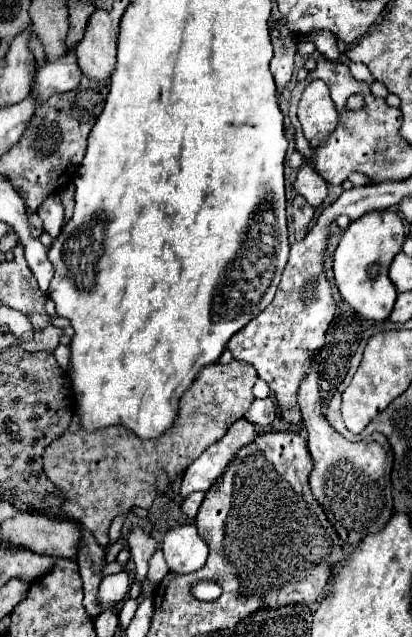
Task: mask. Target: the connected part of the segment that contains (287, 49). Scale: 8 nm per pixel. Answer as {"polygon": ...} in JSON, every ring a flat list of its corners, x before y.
{"polygon":[[284,25,274,27,274,31,270,31,270,39,274,45,274,59,270,61,270,71,274,75,278,91,282,91,292,77,296,39]]}

